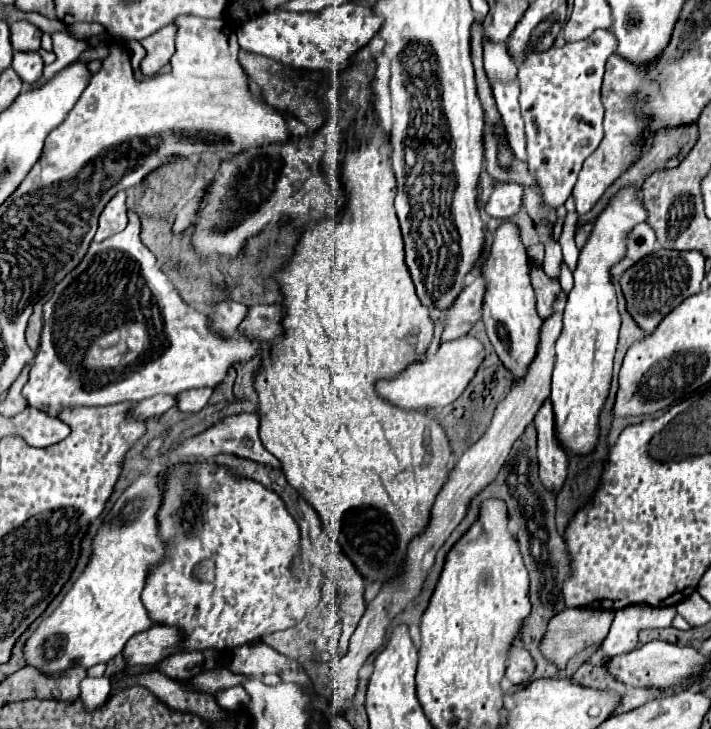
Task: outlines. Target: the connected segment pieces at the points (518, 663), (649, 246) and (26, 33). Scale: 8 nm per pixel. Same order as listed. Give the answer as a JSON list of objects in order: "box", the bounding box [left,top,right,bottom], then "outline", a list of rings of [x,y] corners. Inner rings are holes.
[{"box":[506,644,534,684],"outline":[[[514,644],[508,650],[508,666],[506,666],[506,678],[514,684],[522,684],[530,678],[530,674],[534,672],[534,660],[532,656],[520,648],[518,644]]]},{"box":[612,224,656,276],"outline":[[[638,224],[634,230],[632,230],[632,236],[628,238],[628,256],[616,264],[616,268],[612,270],[614,276],[620,276],[622,272],[626,272],[632,264],[636,264],[642,256],[648,256],[652,254],[656,248],[656,236],[654,236],[654,230],[648,226],[648,224]]]},{"box":[10,22,42,52],"outline":[[[14,22],[10,26],[10,42],[14,50],[20,52],[34,52],[40,48],[40,36],[42,32],[30,24],[30,22]]]}]

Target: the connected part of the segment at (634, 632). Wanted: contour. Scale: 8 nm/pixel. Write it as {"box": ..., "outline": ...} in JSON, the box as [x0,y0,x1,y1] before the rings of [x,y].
{"box":[600,608,676,656],"outline":[[[624,608],[618,610],[608,636],[600,644],[604,656],[624,654],[638,646],[638,632],[646,628],[668,628],[676,616],[676,608]]]}

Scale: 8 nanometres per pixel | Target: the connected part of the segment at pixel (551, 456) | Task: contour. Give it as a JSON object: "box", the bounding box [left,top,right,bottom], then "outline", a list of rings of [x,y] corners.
{"box":[536,398,568,492],"outline":[[[550,398],[544,400],[540,410],[536,412],[536,430],[538,430],[538,464],[540,464],[540,480],[552,492],[558,492],[566,478],[568,452],[562,448],[556,436],[556,422]]]}

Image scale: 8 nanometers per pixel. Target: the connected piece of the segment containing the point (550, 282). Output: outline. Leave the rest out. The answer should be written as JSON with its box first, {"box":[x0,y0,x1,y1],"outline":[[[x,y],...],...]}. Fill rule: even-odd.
{"box":[530,260,560,318],"outline":[[[530,260],[530,280],[536,294],[536,310],[544,318],[552,310],[552,300],[556,292],[560,292],[560,282],[558,278],[550,278],[544,272],[544,266],[534,266],[532,260]]]}

